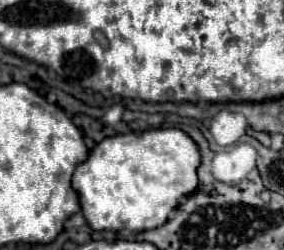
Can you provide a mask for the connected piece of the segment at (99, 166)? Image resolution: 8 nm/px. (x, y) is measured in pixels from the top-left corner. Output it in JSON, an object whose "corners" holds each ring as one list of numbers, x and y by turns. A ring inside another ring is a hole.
{"corners":[[152,129,100,141,72,177,82,213,94,231,148,231,162,227,170,213,198,187,200,149,182,129]]}

